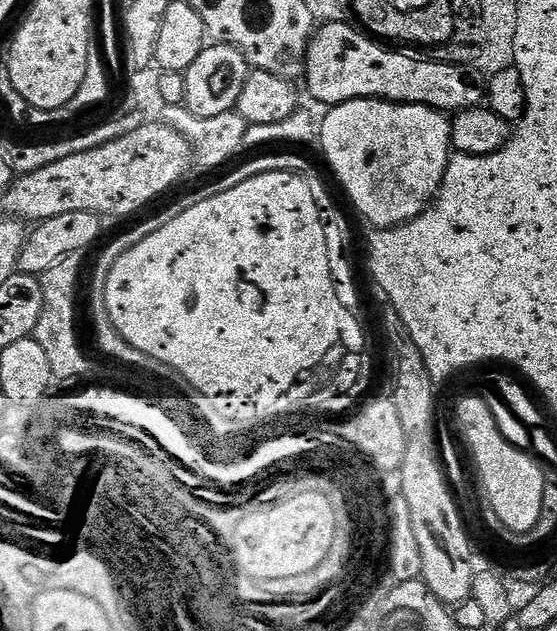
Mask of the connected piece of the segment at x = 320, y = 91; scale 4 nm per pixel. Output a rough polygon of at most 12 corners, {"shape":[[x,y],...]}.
{"shape":[[321,24],[304,77],[324,107],[379,99],[477,108],[475,64],[395,53],[355,24]]}

